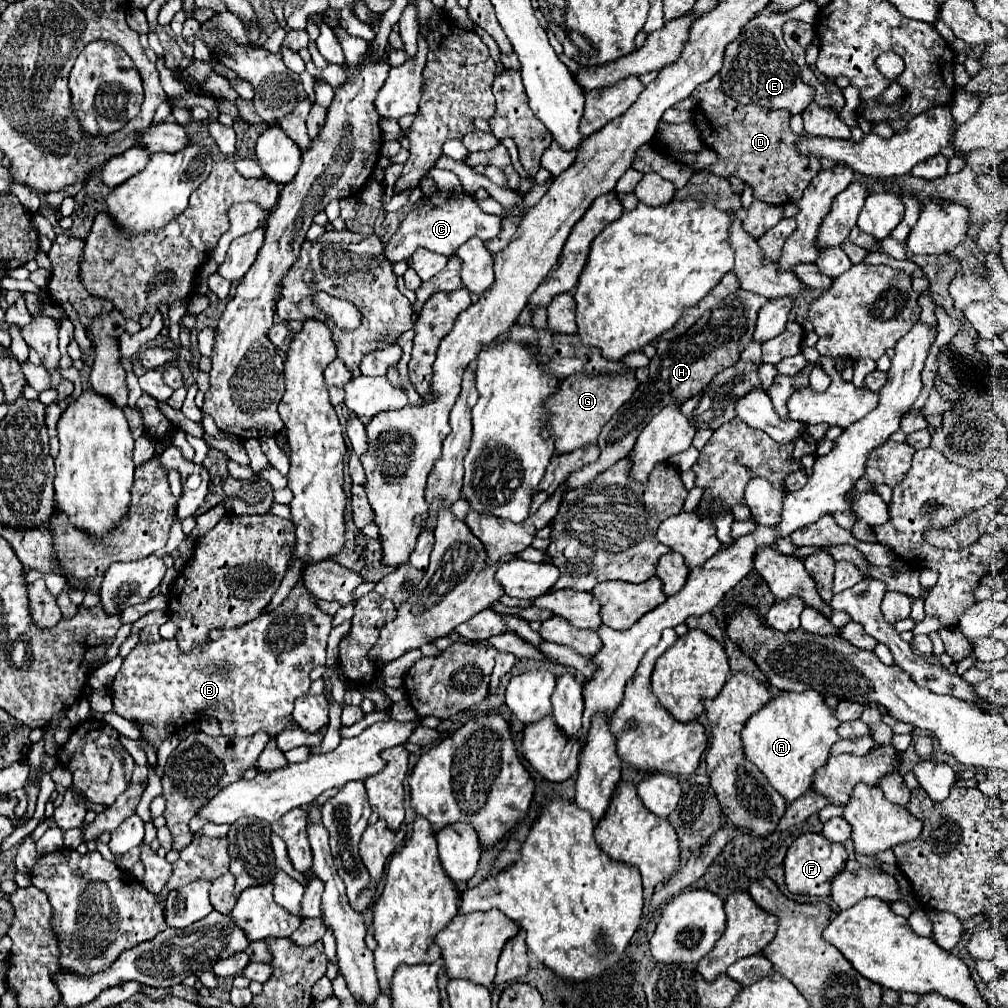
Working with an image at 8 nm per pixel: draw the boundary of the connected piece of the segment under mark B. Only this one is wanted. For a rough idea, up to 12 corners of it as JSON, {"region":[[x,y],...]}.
{"region":[[288,595],[188,655],[140,641],[110,685],[150,765],[172,729],[298,729],[332,617]]}

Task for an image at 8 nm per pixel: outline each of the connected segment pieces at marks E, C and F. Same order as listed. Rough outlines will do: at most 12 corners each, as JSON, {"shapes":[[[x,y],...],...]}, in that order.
{"shapes":[[[806,1],[760,11],[726,47],[722,91],[738,103],[802,113],[782,25],[814,21]],[[470,195],[408,213],[386,243],[398,263],[416,247],[450,257],[468,239],[490,241],[500,217]],[[820,833],[800,835],[784,859],[788,891],[830,895],[848,853]]]}

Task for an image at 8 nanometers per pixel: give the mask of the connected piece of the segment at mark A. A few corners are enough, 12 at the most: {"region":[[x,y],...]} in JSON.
{"region":[[816,691],[778,693],[744,755],[794,803],[840,739]]}

